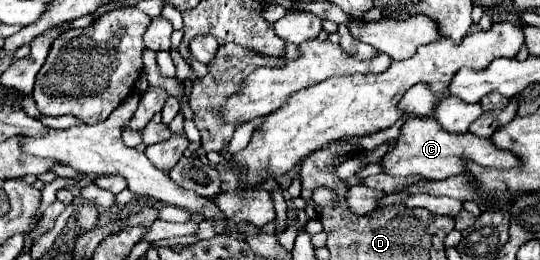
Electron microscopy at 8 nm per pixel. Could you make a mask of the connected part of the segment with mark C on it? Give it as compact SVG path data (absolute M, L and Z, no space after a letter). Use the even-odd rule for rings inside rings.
M432 116L406 120L396 148L382 158L382 164L386 166L386 174L390 176L406 178L418 174L428 180L440 180L440 178L464 174L468 172L468 162L476 162L480 166L490 166L490 168L520 166L520 158L516 154L498 148L492 140L474 134L450 134L442 130L442 126Z

